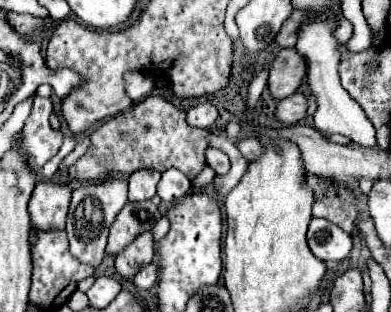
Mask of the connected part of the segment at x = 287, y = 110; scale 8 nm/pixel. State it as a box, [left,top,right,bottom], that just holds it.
[277,92,307,124]

